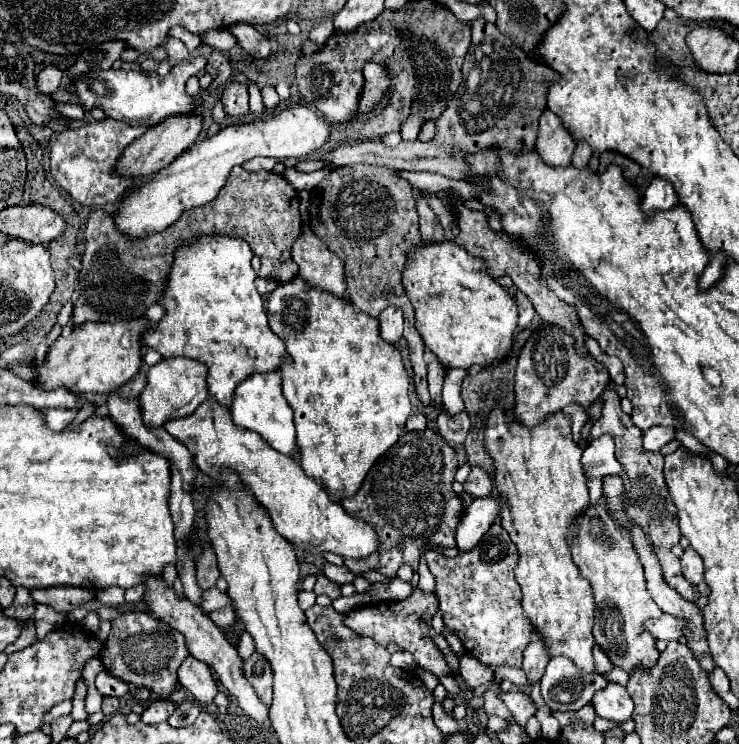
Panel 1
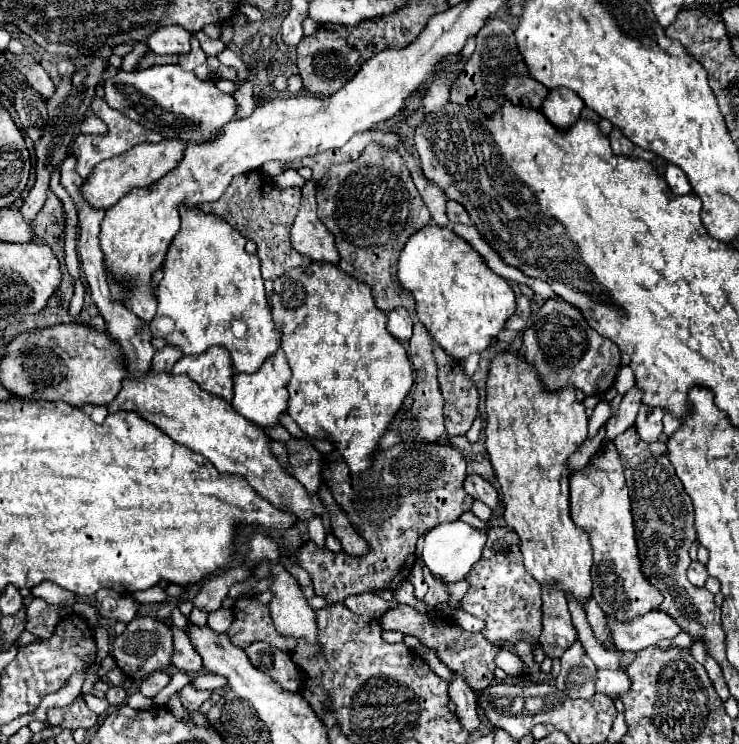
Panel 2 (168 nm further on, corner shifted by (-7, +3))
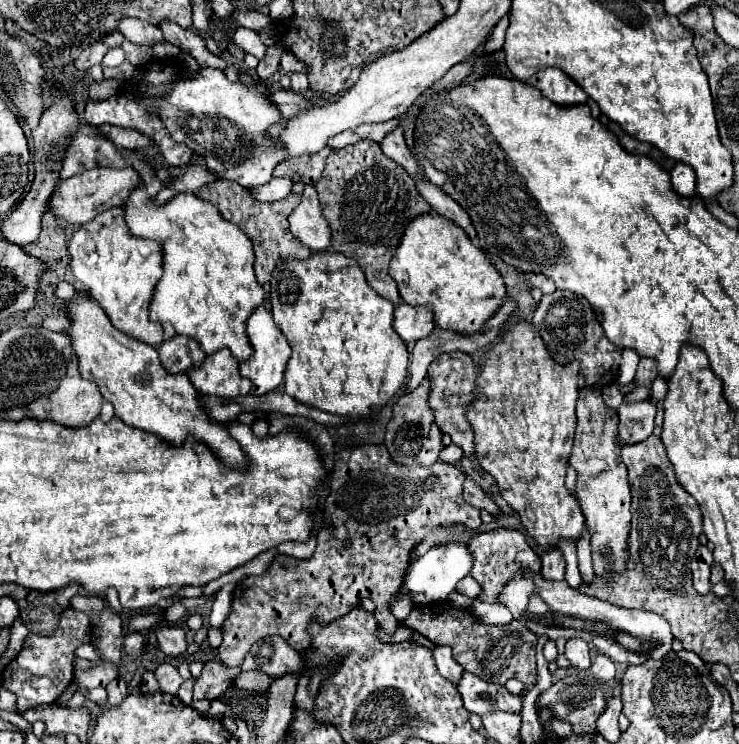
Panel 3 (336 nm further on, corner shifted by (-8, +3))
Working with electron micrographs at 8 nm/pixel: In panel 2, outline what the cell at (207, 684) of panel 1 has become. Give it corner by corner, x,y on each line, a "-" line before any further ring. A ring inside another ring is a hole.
170,627
172,629
172,639
174,639
174,653
172,653
172,665
180,671
200,671
202,669
202,659
196,653
196,649
192,647
190,637
178,629
178,627

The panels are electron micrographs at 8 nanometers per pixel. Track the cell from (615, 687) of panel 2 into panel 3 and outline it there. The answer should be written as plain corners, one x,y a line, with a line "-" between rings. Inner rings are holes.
595,655
593,657
593,665
591,665
591,673
599,683
609,683
615,679
615,663
605,657
605,655

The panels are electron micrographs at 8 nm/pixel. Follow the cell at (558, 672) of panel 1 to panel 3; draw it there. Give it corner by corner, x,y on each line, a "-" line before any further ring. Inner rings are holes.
575,637
575,639
569,639
567,641
567,647
565,647
565,657
569,659
571,667
579,673
585,673
589,671
591,667
591,657
589,657
589,645
587,641

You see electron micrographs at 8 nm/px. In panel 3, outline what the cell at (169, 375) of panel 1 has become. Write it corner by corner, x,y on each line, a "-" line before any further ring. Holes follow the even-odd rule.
229,349
207,355
199,369
189,371
189,379
201,395
213,397
239,397
251,389
251,383
239,375
239,361

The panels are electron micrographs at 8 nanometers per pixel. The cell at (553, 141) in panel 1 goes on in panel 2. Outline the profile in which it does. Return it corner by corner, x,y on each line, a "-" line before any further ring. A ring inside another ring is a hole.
562,87
562,89
552,89
546,95
540,109
552,125
556,125
558,129
568,129
578,121
582,107
584,107
584,101
570,89

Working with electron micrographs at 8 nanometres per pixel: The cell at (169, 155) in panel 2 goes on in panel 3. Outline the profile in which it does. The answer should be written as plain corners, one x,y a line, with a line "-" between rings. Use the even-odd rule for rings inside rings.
99,167
85,171
81,175
69,177
61,181
55,187
55,193
49,201
49,209
55,213
55,217
65,219
67,223
75,225
85,225
97,217
97,213
107,211
111,207
121,207
129,199
129,193
135,191
139,185
143,185
141,175
133,167
125,169
111,169
111,167

